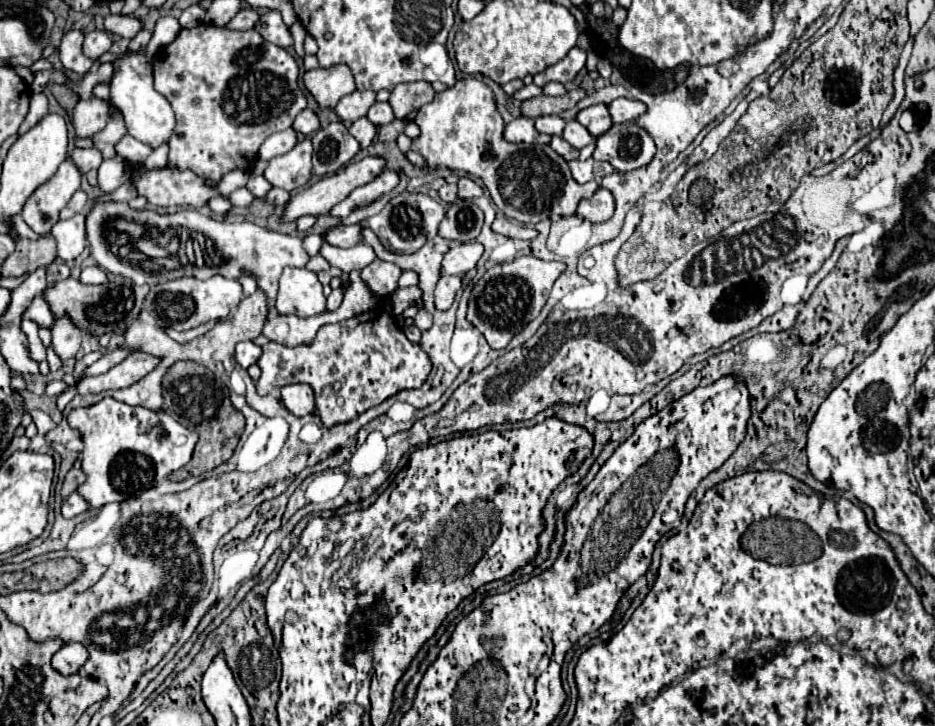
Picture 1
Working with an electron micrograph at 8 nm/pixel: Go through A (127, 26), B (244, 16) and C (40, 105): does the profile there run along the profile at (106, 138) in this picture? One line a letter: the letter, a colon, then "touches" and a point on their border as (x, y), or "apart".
A: apart
B: apart
C: apart

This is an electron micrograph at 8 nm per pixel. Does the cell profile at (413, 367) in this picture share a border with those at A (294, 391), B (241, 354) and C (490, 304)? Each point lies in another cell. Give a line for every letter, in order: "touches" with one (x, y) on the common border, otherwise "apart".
A: touches (310, 387)
B: touches (260, 355)
C: apart

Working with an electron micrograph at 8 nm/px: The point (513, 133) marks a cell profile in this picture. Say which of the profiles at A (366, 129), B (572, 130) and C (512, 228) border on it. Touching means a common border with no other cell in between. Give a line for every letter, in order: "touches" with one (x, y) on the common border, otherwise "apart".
A: apart
B: apart
C: apart

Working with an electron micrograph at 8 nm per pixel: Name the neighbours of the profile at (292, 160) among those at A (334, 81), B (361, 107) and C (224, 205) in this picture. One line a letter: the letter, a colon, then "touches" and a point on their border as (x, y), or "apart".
A: apart
B: apart
C: apart

